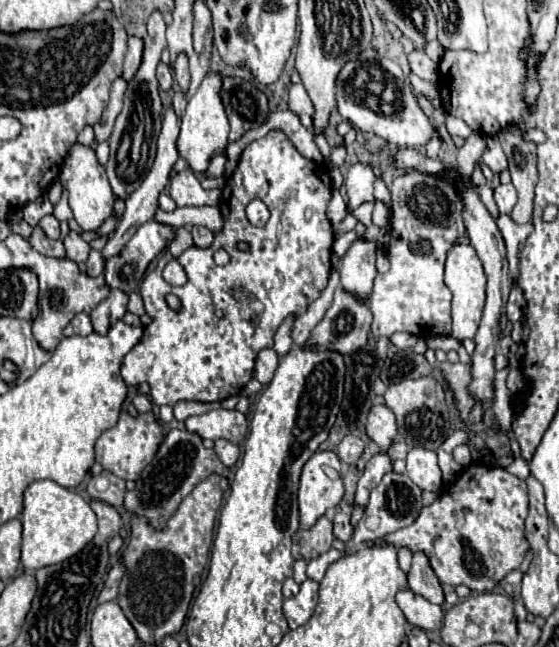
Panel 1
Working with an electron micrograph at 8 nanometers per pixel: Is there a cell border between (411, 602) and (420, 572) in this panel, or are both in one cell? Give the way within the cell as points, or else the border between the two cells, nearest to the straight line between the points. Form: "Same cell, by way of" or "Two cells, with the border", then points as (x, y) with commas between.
Two cells, with the border (408, 586), (417, 595), (425, 597), (431, 603), (445, 607)

